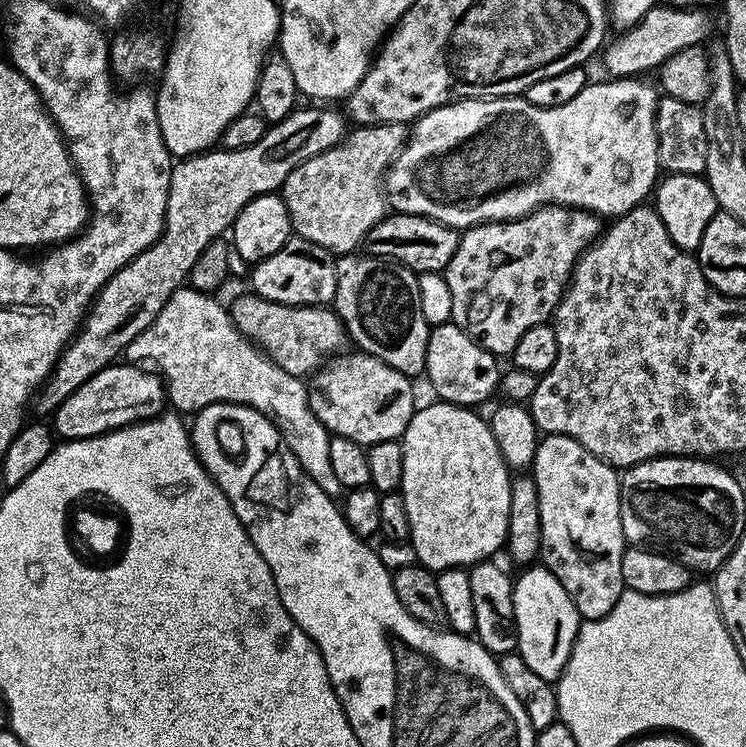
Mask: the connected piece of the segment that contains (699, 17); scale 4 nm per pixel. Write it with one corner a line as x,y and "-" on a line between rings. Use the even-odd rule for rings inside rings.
657,6
651,8
641,20
630,29
627,29
618,40
612,45
609,43
603,49
604,68
612,78
636,78
640,72
648,72
659,69
661,64
666,62
678,52
703,45
704,39
708,36
712,24
708,16
700,12
699,7
695,8
670,8
-
608,48
608,49
607,49

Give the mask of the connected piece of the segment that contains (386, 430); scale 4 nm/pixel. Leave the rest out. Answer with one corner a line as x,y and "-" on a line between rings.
359,350
353,353
353,356
337,355
311,373
306,387
312,413
332,436
341,436
361,446
400,440
416,411
411,398
411,379
378,358
365,356

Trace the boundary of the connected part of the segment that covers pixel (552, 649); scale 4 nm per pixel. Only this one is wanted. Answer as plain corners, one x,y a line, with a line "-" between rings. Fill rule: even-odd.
528,566
519,577
515,577
514,590
514,618
518,630
516,643
520,657
538,674
538,678
555,682
564,673
566,662
572,653
576,635
582,623
580,611
574,606
566,586
550,574
550,570
543,566

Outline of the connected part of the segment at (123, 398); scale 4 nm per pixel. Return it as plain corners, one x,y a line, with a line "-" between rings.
113,362
98,370
98,374
82,382
82,386
78,386
78,390
74,390
74,394
70,394
66,402
56,407
50,424
61,441
104,436
120,428
129,428
131,424
139,424
141,420
150,420
165,411
166,393
163,379
147,367
137,366
132,362
120,363

